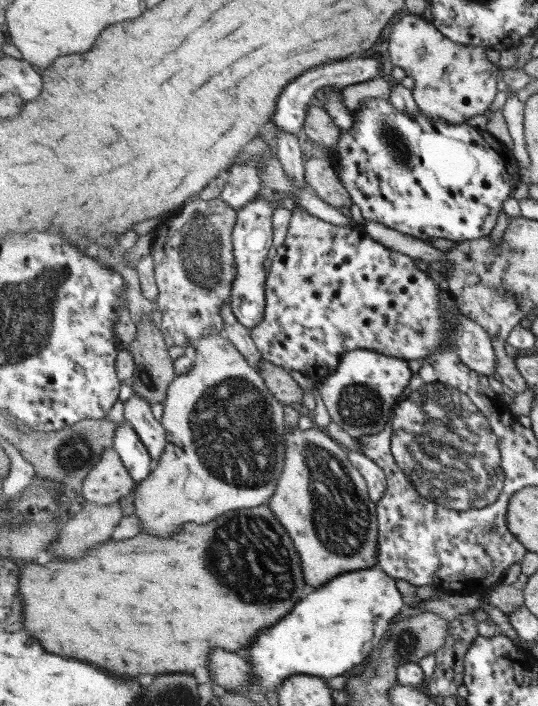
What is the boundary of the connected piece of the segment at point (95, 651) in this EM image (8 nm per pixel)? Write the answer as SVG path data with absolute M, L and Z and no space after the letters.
M269 506L231 510L206 525L199 523L183 525L183 529L179 529L177 533L171 533L169 537L141 532L130 539L111 539L87 549L83 558L75 558L75 560L57 560L49 564L27 562L23 565L22 578L23 582L19 583L19 586L23 586L23 590L19 589L19 592L23 594L25 626L29 634L35 634L35 638L39 638L39 642L43 642L47 650L55 650L55 654L67 654L67 658L87 660L95 666L101 666L103 670L109 670L111 674L125 676L125 678L135 678L141 674L159 674L159 672L195 672L197 668L207 666L207 656L215 646L236 653L244 652L247 645L251 645L255 637L263 633L263 629L271 628L287 617L291 608L301 600L301 594L307 586L301 572L301 558L287 530L275 518Z

